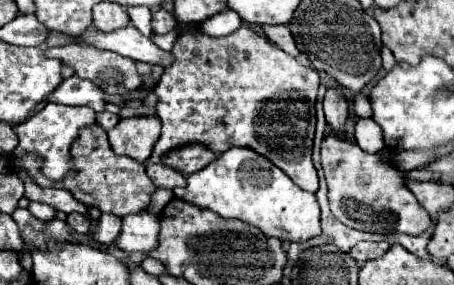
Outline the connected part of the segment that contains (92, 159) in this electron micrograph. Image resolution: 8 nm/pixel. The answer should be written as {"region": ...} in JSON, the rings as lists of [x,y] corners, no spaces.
{"region":[[[95,124],[93,128],[83,128],[79,132],[77,140],[73,142],[73,148],[71,148],[71,158],[75,160],[73,168],[67,174],[67,178],[61,180],[61,182],[47,180],[41,174],[43,160],[37,154],[23,154],[21,164],[17,168],[25,170],[43,188],[63,188],[63,190],[71,192],[85,206],[93,206],[93,208],[99,208],[105,214],[115,214],[115,216],[121,216],[121,218],[127,216],[127,214],[137,214],[137,212],[147,210],[147,206],[151,202],[151,194],[155,192],[155,186],[177,188],[177,186],[185,186],[185,182],[187,182],[181,172],[177,172],[177,170],[173,170],[171,166],[165,166],[165,164],[151,164],[149,162],[147,174],[145,174],[145,164],[141,164],[141,162],[137,162],[129,156],[119,156],[111,150],[111,146],[107,142],[107,134],[99,124]]]}

